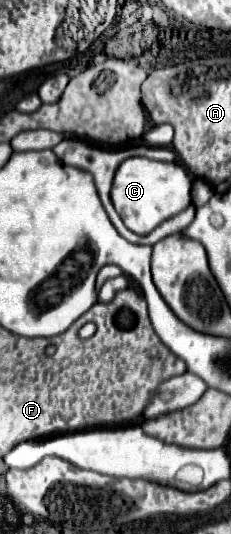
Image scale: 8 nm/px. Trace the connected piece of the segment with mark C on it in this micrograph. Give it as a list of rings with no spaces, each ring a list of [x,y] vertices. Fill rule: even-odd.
[[[130,158],[118,168],[112,184],[112,202],[128,230],[136,234],[150,234],[158,224],[180,214],[186,210],[186,206],[192,204],[190,184],[192,178],[182,164],[158,162],[150,158]]]

